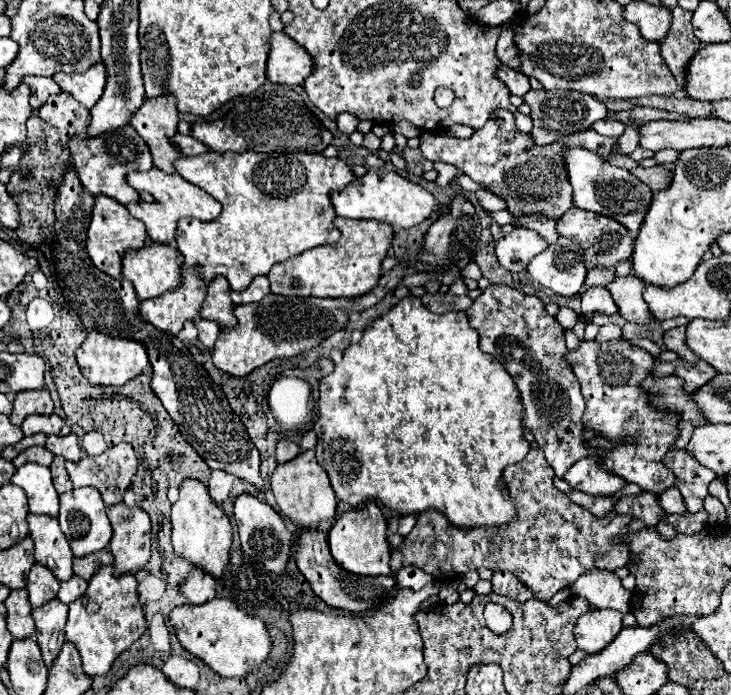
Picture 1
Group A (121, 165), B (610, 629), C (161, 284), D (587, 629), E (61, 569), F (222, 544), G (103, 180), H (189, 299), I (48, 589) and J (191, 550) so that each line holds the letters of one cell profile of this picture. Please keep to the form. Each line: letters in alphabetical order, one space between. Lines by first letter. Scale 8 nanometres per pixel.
A G
B D
C
E
F J
H
I

